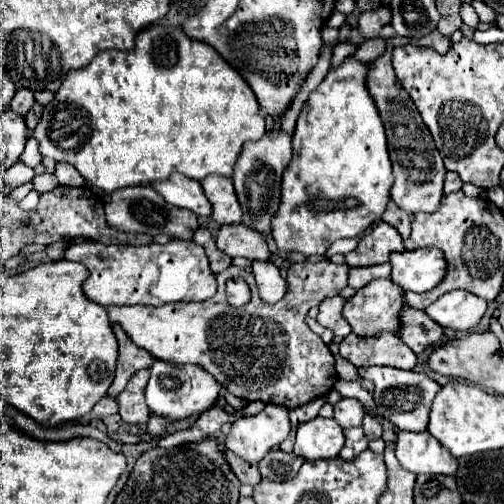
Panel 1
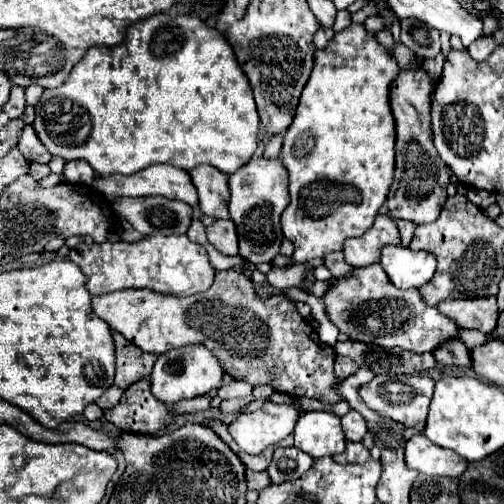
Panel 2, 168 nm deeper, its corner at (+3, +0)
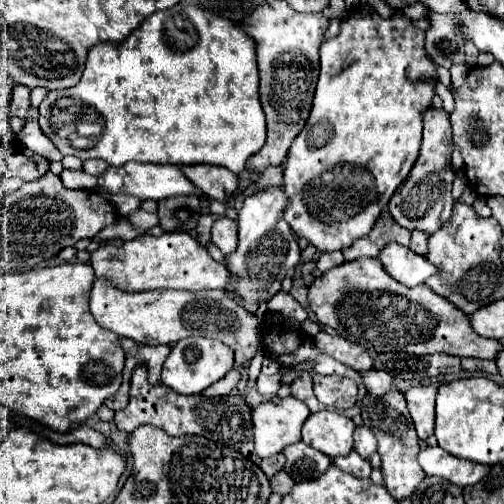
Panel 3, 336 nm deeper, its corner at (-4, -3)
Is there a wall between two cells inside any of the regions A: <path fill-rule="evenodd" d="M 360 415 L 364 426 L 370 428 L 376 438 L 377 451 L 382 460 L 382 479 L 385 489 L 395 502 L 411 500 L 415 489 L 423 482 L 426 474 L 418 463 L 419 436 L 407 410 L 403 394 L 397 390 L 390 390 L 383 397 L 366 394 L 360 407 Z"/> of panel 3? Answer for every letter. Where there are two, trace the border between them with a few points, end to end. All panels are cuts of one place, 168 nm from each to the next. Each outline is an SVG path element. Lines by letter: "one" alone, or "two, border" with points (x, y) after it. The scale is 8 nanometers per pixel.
A: one

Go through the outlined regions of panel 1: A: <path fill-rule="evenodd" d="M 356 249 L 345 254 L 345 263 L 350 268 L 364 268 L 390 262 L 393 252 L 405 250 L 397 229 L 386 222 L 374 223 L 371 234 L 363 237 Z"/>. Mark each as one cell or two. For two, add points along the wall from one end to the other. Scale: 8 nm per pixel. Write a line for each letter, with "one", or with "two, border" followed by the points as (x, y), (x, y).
A: one

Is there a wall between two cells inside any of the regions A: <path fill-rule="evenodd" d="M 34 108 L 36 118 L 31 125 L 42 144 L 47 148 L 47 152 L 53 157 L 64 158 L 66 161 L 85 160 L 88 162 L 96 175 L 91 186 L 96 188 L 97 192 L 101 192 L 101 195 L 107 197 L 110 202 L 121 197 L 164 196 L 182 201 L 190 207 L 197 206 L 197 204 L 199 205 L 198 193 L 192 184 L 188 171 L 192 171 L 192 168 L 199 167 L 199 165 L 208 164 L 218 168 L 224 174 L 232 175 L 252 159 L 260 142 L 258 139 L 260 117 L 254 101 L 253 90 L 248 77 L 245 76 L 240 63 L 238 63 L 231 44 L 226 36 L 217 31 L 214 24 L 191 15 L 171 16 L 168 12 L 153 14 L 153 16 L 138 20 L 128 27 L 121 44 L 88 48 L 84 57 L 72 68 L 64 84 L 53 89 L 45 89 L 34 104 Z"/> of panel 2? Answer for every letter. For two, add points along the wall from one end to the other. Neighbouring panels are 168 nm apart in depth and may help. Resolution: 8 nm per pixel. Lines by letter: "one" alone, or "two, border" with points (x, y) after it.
A: two, border (187, 171), (168, 163), (154, 163), (133, 174), (115, 173), (104, 178), (96, 176)

